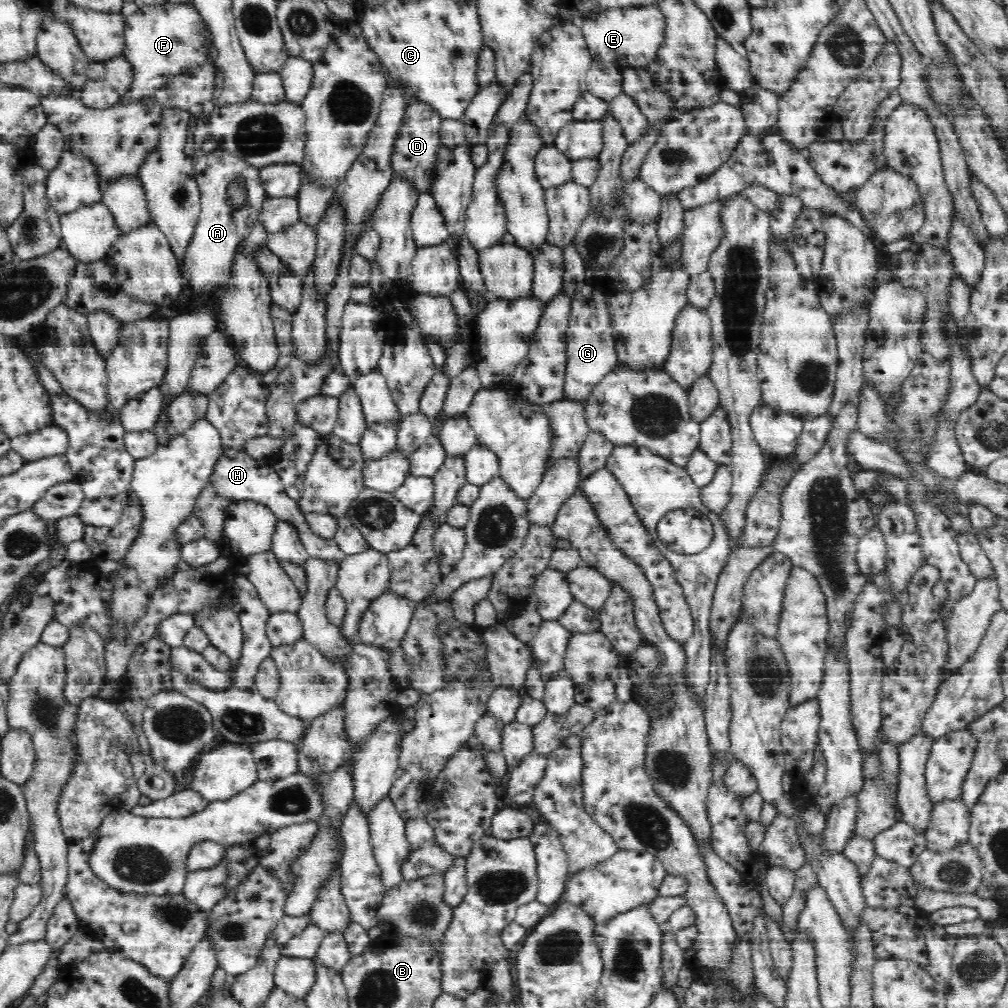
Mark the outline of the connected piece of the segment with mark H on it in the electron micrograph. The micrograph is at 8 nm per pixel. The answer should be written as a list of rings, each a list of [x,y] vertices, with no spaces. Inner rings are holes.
[[[224,448],[224,456],[220,458],[220,462],[214,468],[214,474],[210,476],[210,485],[212,488],[217,488],[223,495],[238,501],[252,501],[267,506],[280,523],[286,523],[296,531],[310,557],[339,560],[339,562],[346,558],[334,540],[321,538],[310,529],[310,526],[305,522],[300,505],[287,495],[271,464],[262,464],[260,461],[250,458],[246,452],[240,453]]]

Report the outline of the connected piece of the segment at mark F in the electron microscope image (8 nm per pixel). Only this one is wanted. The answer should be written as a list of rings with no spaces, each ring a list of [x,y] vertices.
[[[191,5],[140,7],[132,18],[125,21],[125,50],[122,55],[132,64],[135,78],[130,94],[122,98],[122,102],[134,102],[145,94],[154,94],[164,82],[181,74],[182,70],[204,62],[205,49],[197,32],[200,21],[202,19]]]

